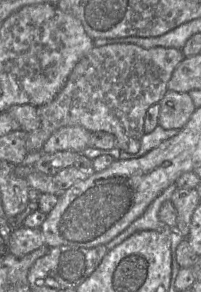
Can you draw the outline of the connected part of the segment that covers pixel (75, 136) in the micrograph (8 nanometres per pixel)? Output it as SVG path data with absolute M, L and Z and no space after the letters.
M65 126L56 130L45 142L43 153L51 154L57 151L75 151L82 153L89 144L92 132L80 126Z

